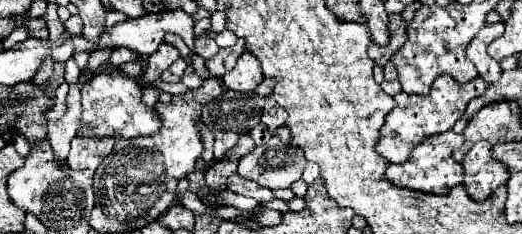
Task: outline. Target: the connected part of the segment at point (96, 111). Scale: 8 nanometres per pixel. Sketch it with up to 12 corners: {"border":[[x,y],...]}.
{"border":[[133,78],[83,84],[83,138],[137,138],[161,128]]}

